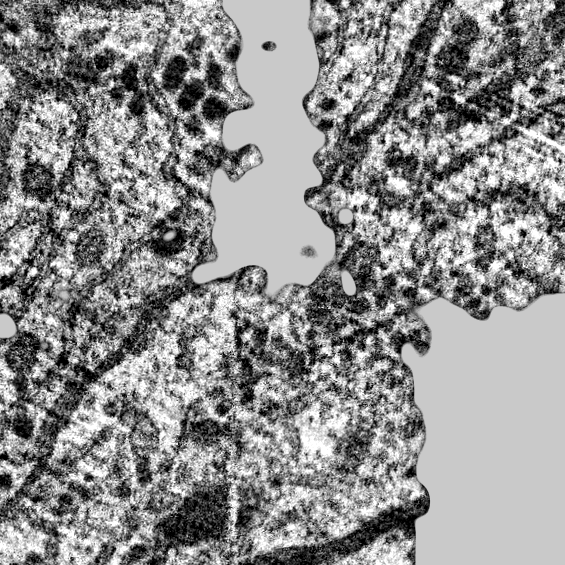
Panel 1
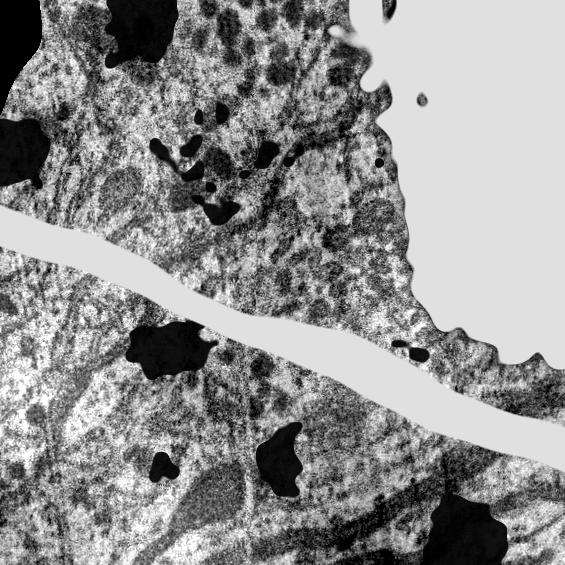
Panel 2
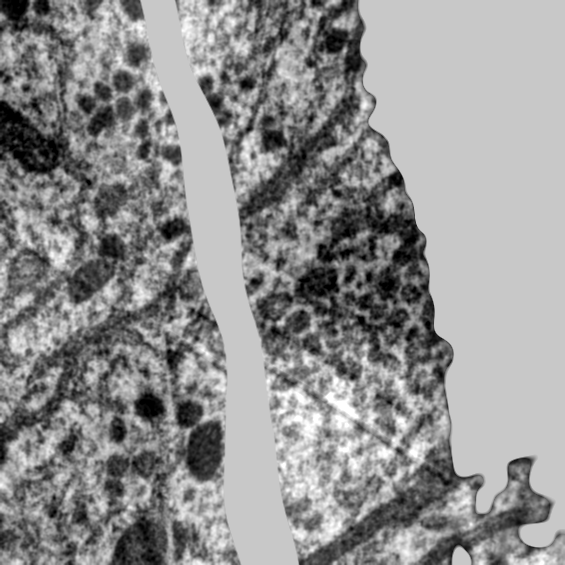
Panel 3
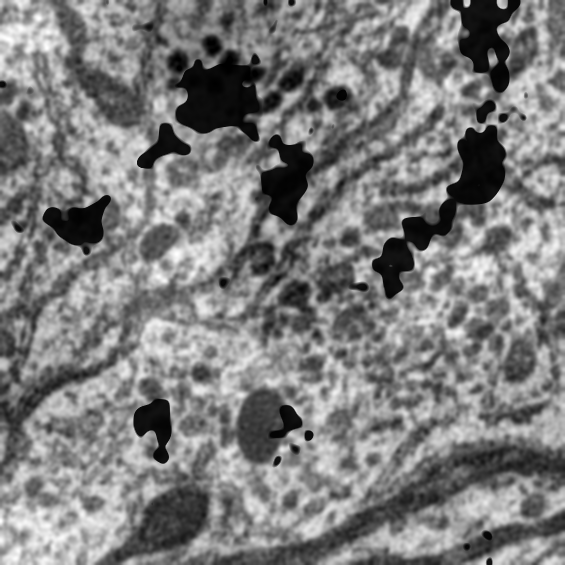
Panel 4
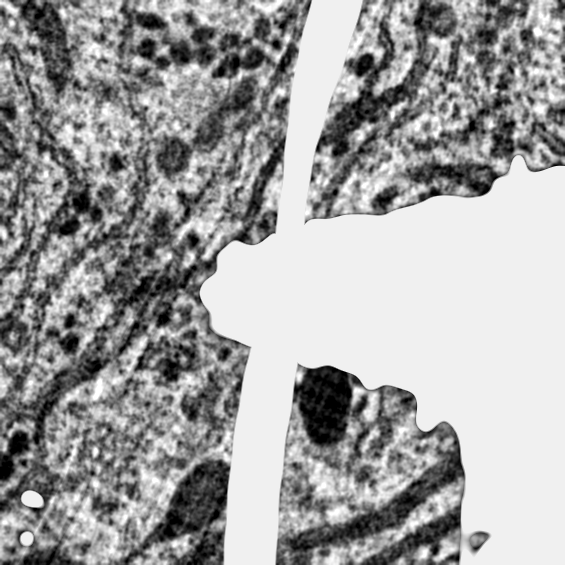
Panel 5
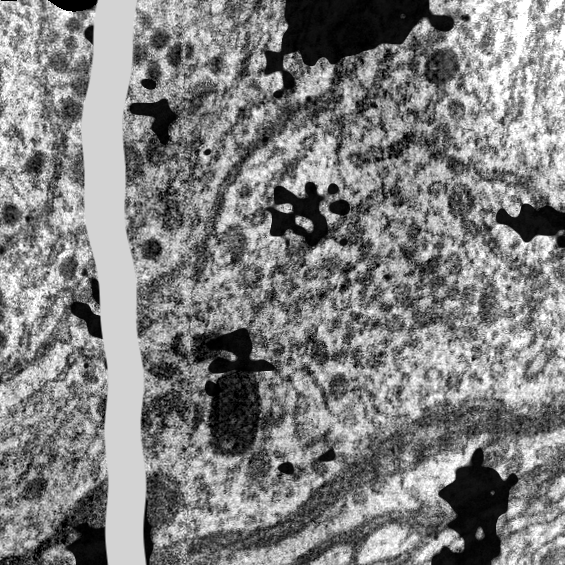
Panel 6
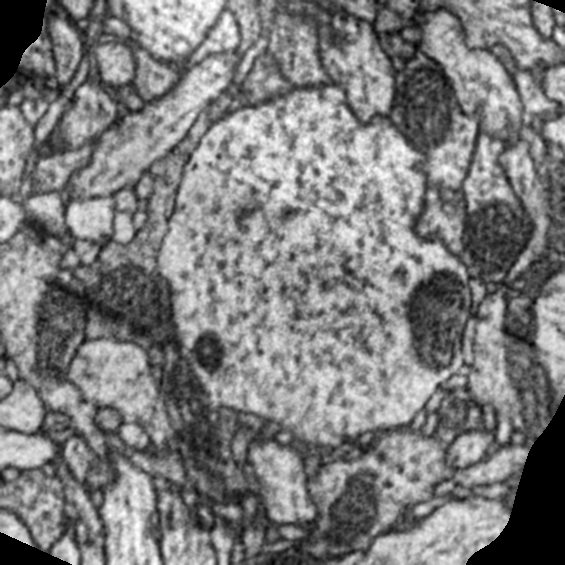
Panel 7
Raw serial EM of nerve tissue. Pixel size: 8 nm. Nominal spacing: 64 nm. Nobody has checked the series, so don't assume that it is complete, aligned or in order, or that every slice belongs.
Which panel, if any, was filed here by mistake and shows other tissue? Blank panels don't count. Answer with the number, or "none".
7

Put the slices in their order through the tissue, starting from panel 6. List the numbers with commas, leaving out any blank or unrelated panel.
6, 5, 4, 3, 2, 1

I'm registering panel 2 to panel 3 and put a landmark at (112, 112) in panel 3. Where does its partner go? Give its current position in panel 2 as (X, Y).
(216, 26)

